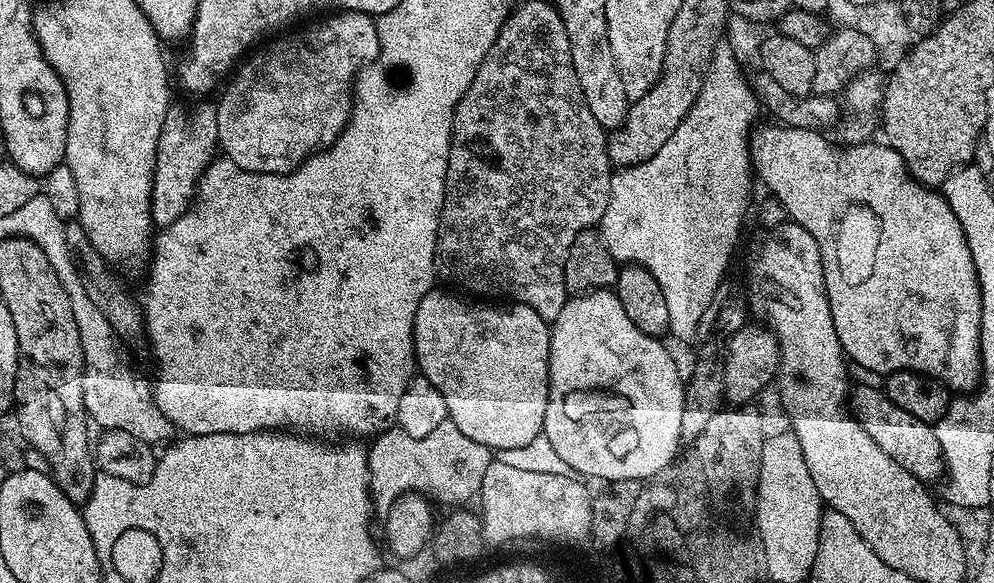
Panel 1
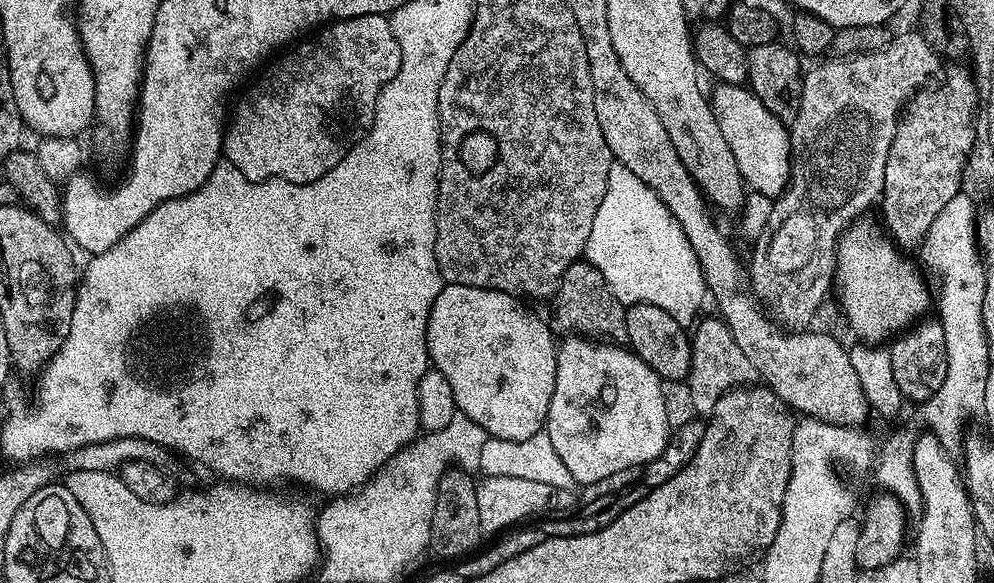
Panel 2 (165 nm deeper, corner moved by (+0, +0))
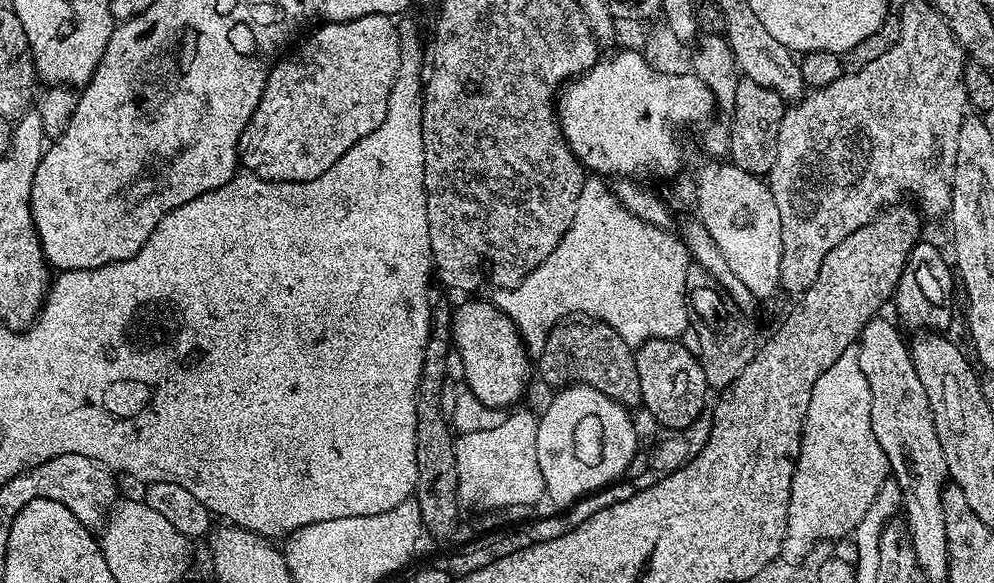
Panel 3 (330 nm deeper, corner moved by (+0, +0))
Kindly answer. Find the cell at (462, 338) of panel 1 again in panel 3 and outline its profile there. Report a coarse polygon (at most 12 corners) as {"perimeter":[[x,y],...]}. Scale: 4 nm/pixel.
{"perimeter":[[491,299],[452,314],[463,383],[478,402],[511,409],[530,353]]}

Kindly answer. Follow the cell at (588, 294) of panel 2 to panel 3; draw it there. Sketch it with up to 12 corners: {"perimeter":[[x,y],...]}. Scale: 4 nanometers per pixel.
{"perimeter":[[591,318],[538,353],[552,390],[585,384],[641,407],[633,345]]}

